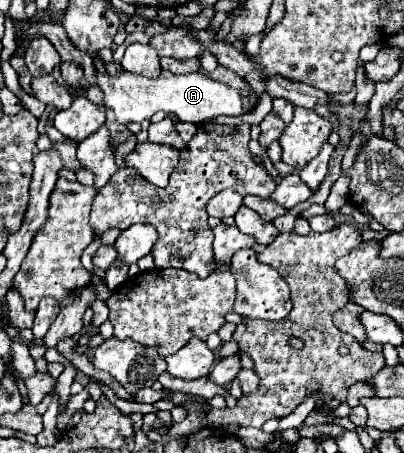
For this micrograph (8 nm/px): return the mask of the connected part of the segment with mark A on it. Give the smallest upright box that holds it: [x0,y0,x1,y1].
[97,71,243,123]

